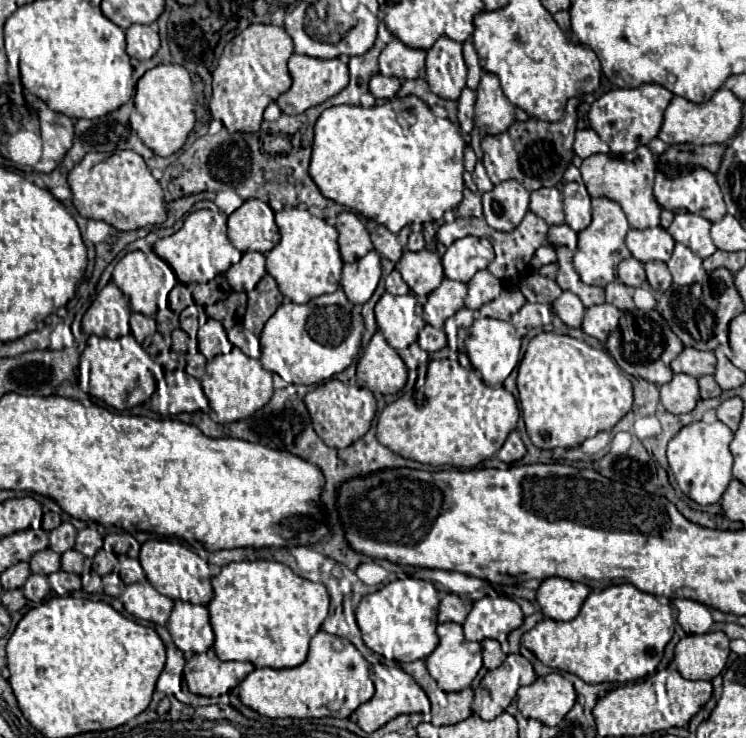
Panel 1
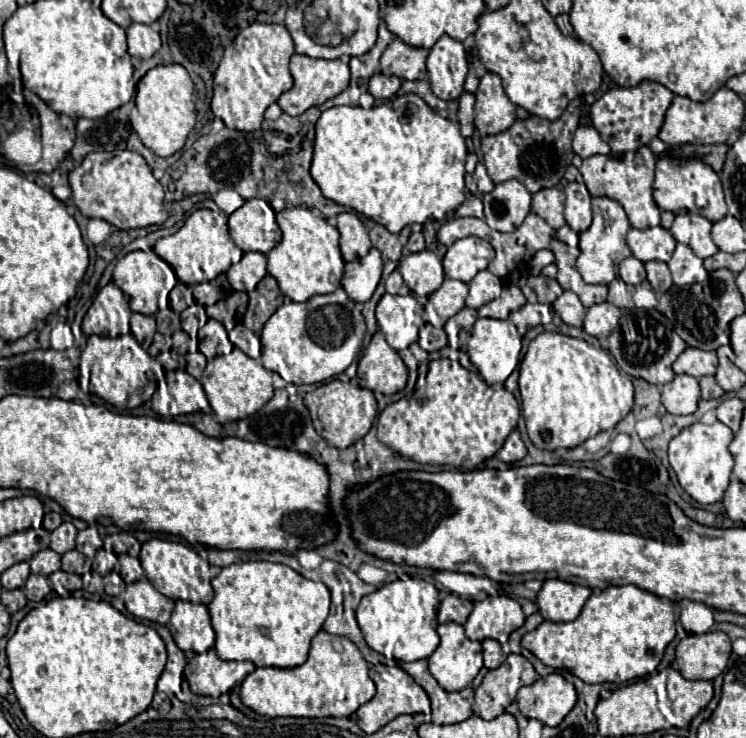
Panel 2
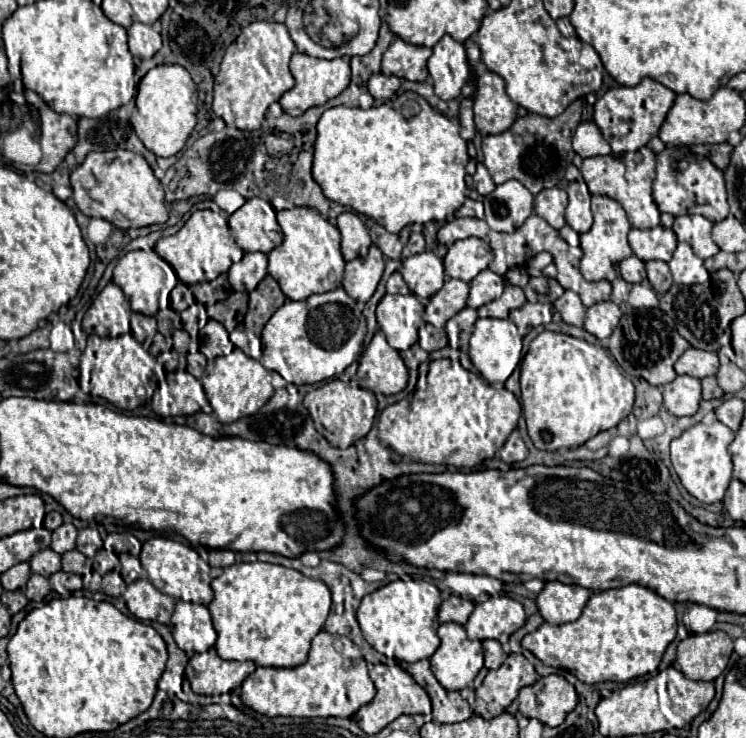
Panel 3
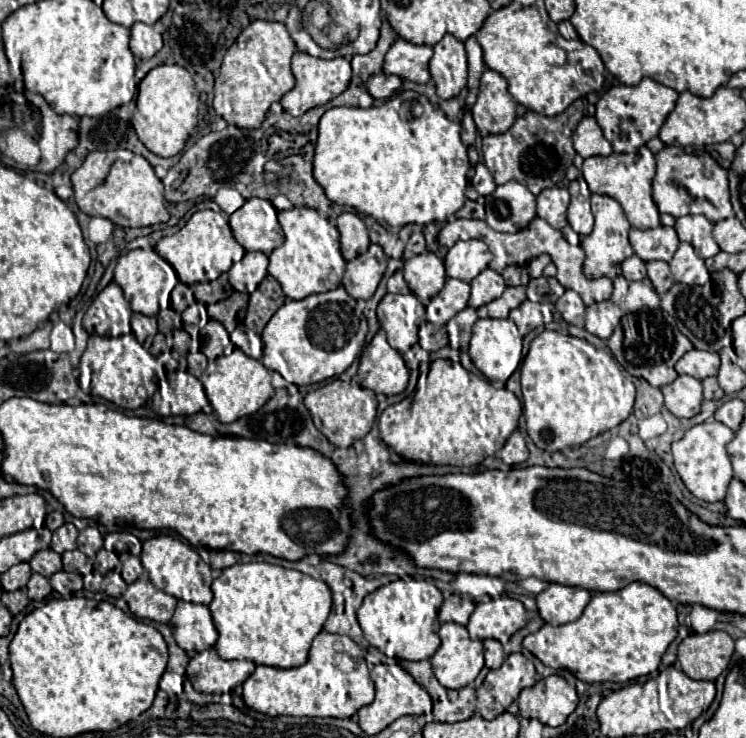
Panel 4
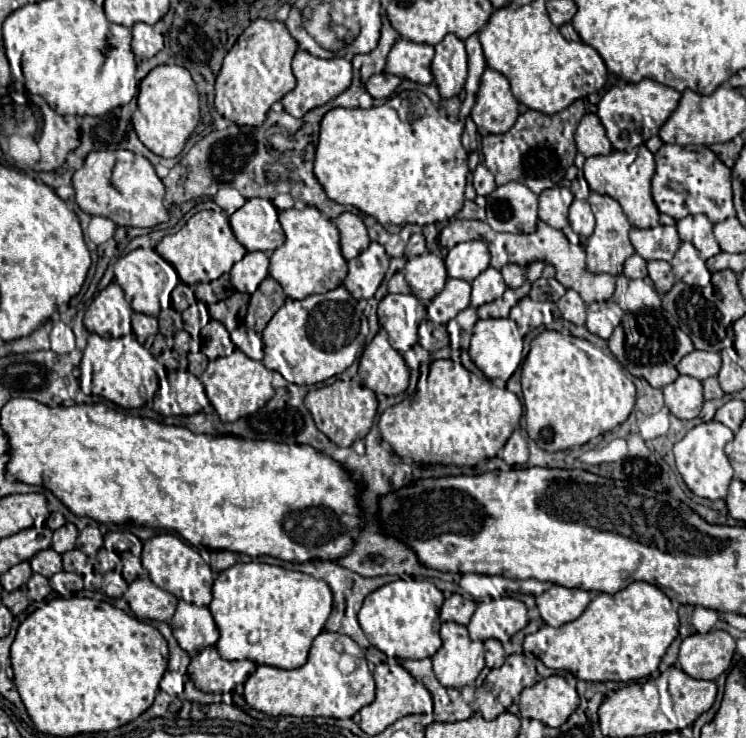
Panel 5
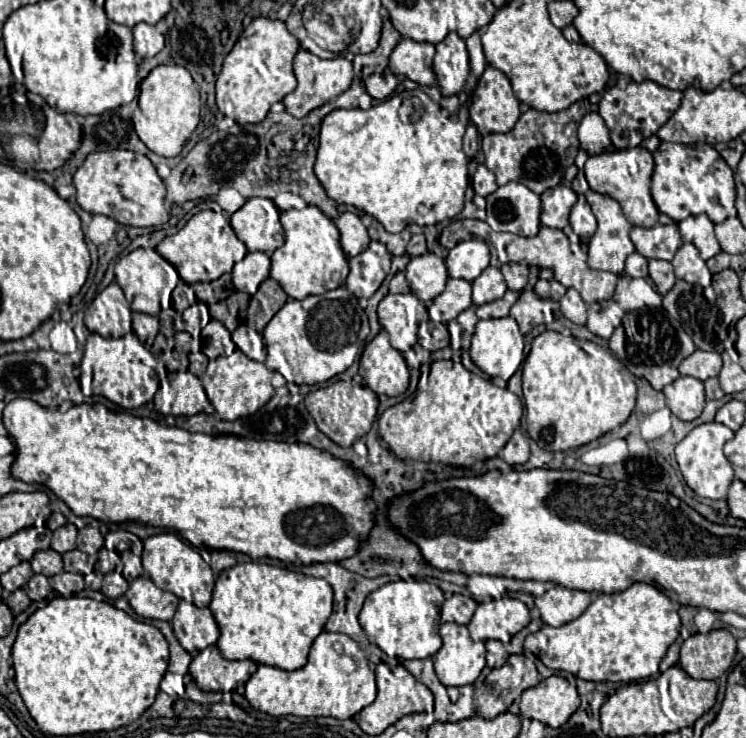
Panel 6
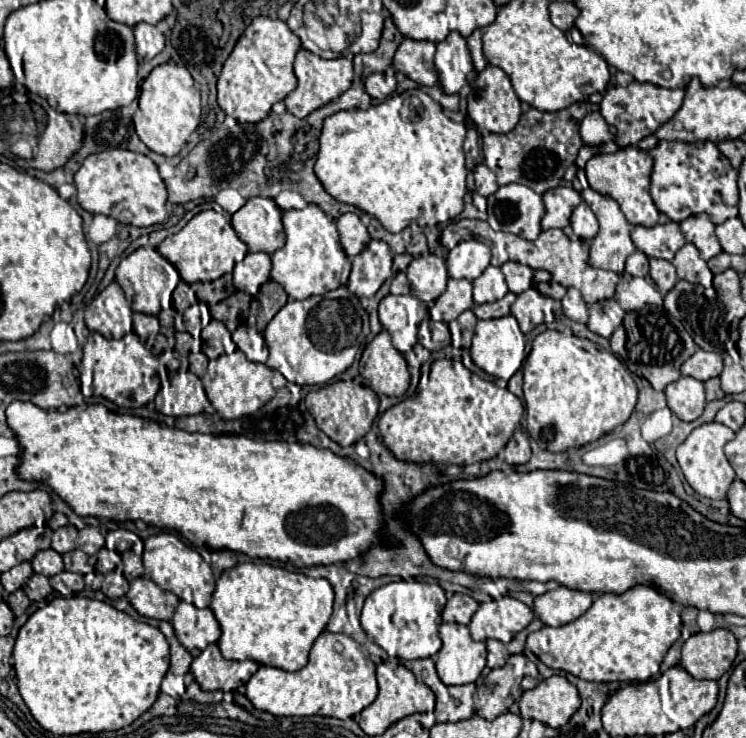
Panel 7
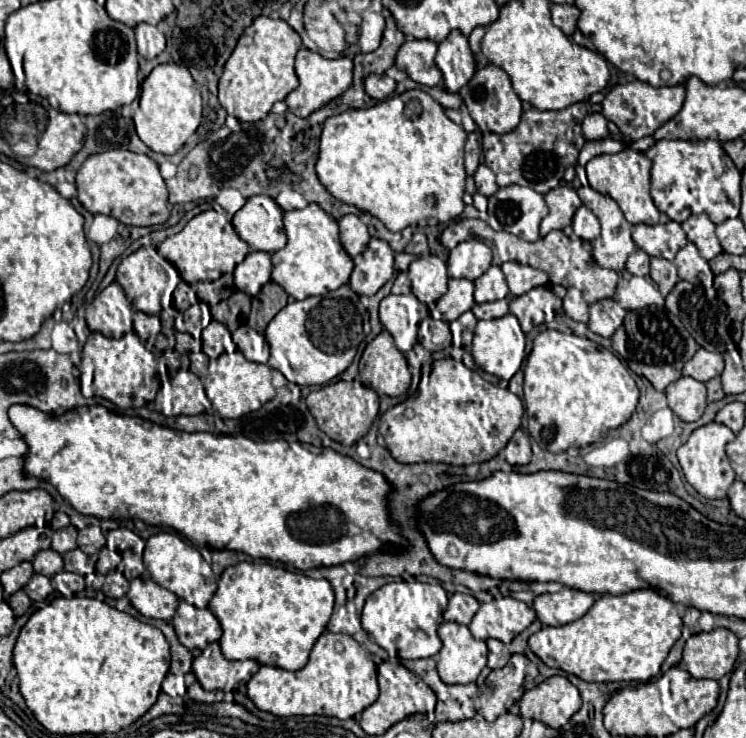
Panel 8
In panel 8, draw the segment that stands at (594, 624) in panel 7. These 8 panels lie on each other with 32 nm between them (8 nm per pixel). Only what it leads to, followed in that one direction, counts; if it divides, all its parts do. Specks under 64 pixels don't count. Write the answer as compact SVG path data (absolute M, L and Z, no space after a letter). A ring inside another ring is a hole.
M634 590L628 594L600 596L594 606L576 622L564 626L544 626L540 632L532 634L528 640L530 650L550 668L564 670L586 682L618 682L618 680L638 680L648 682L660 674L660 666L666 660L670 648L682 634L682 618L676 610L676 604L656 590Z

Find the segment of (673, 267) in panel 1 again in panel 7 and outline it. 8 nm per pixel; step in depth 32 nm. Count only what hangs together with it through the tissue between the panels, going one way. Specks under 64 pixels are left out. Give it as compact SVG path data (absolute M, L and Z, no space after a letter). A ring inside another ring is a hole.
M686 244L682 246L672 264L676 266L676 272L678 272L678 278L682 280L688 280L692 284L702 284L702 286L710 286L712 284L712 272L706 264L706 260L700 258L700 252L694 244Z

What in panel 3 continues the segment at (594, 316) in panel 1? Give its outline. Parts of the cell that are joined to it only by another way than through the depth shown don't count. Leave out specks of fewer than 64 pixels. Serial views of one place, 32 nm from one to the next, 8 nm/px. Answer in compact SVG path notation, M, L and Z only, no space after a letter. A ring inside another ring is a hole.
M606 300L606 302L594 304L594 306L590 306L590 308L586 310L584 328L586 328L590 334L594 334L596 338L606 340L606 338L612 334L612 330L616 328L616 324L620 322L620 316L622 316L620 308L618 308L614 302Z

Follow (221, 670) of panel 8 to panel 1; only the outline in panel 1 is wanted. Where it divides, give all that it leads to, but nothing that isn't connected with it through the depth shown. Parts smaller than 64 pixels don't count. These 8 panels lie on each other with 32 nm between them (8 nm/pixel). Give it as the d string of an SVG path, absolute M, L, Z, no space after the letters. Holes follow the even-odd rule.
M210 648L208 652L196 654L196 656L192 656L186 662L186 666L184 666L184 678L188 682L190 692L200 694L200 696L220 696L220 694L226 694L232 688L236 688L252 670L254 670L254 666L250 662L222 662L214 654L214 650Z

